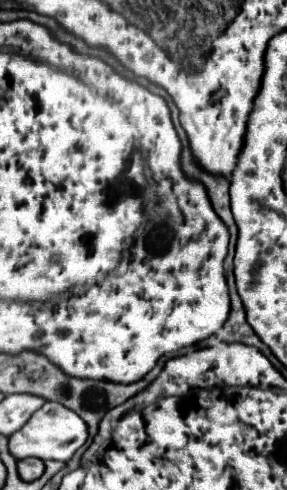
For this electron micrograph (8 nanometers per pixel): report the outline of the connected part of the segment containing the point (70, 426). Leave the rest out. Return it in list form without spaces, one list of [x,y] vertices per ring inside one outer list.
[[[46,402],[40,410],[32,414],[32,418],[18,432],[10,436],[10,452],[18,460],[34,456],[42,460],[68,462],[86,440],[88,440],[88,426],[76,412],[62,406],[60,402]]]

